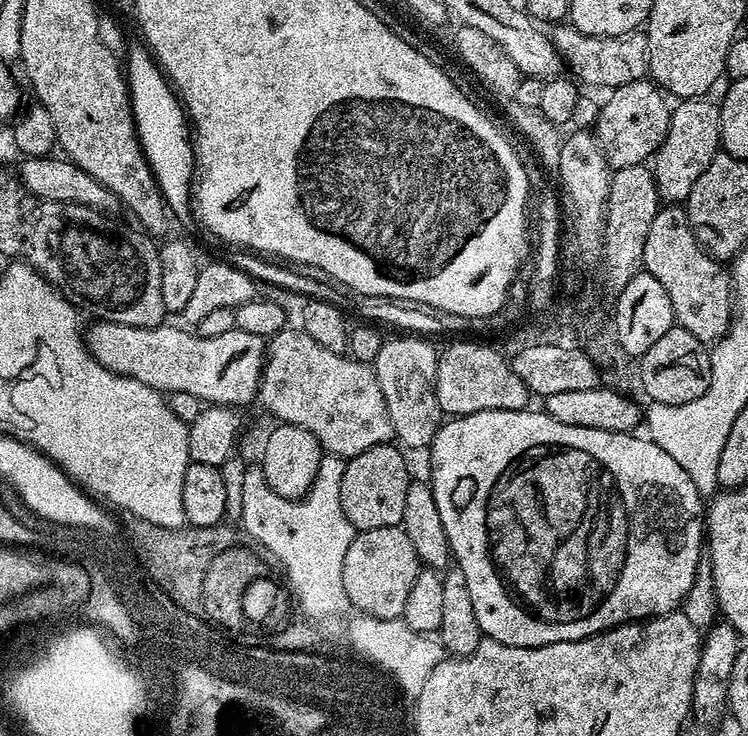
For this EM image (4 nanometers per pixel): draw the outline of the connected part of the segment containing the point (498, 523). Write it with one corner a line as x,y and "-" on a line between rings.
482,410
478,414
448,418
441,423
440,429
437,430
436,437
432,439
430,445
430,453
432,452
432,480
430,479
430,487
434,494
434,506
438,506
438,518
442,518
442,530
446,530
451,559
460,567
462,574
466,574
466,586
470,590
470,602
474,602
474,618
478,618
481,633
487,639
497,640
510,646
537,648
543,644
553,644
563,640
581,640
587,636
596,636
599,632
606,632
609,628
616,628
619,624
643,622
652,619
653,616
664,616
668,612
677,611
683,605
687,592
695,582
702,549
706,544
706,524
704,521
706,504
700,492
694,486
694,482
690,482
690,474
686,474
686,470
682,470
682,466
678,466
678,462
674,462
674,458
670,458
670,454
666,454
666,450
662,450
662,446
658,446
643,435
630,432
594,430
586,426
566,426
563,422
554,422
554,418
550,418
548,413
543,410
532,411

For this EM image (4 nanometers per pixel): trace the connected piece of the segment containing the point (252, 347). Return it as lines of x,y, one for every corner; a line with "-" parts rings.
96,320
86,328
88,352
106,370
119,376
132,376
161,394
194,394
201,402
212,406
241,406
240,404
248,404
251,400
253,403
257,399
260,375
263,374
266,363
265,337
246,334
246,330
237,327
234,330
226,330
226,334
218,334
218,338
206,338
193,334
187,327
171,328
170,324
165,322
155,328
131,328

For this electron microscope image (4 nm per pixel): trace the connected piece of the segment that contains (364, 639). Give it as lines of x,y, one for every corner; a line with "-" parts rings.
359,614
352,625
352,644
356,644
360,652
368,652
372,660
380,660
380,665
384,668
391,668
399,691
404,694
409,692
408,696
412,698
422,690
422,682
430,678
430,673
438,666
438,662
446,658
445,650
437,639
423,632
410,630
410,626
403,619
379,620

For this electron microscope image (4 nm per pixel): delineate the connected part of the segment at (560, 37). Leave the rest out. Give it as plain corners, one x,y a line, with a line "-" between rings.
564,22
551,29
552,41
560,51
560,59
572,67
575,79
581,85
611,90
626,86
626,82
645,79
648,70
648,34
637,30
625,36
587,36
571,23

